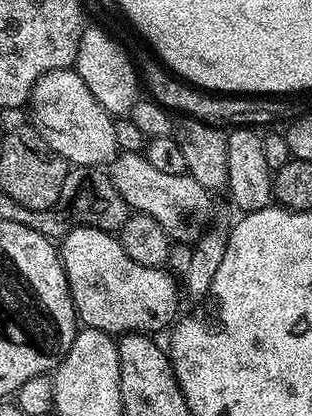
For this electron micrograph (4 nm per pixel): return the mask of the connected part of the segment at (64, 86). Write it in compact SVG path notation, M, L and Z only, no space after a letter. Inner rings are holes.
M74 67L46 72L33 86L29 120L45 142L68 165L94 168L110 165L120 151L114 134L112 114L99 104Z

